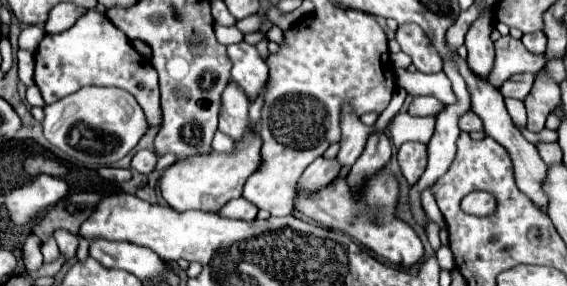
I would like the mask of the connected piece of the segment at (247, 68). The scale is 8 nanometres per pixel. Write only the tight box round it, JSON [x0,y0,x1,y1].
[228,43,268,103]

